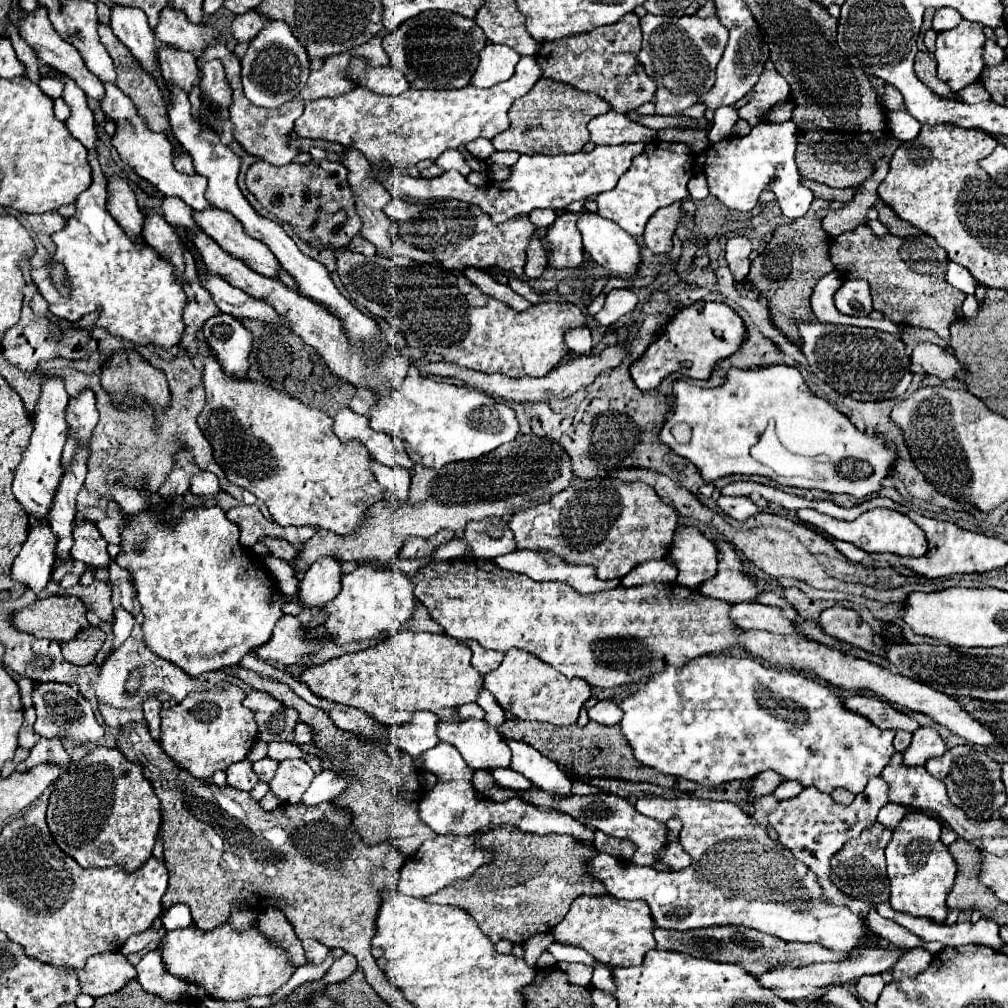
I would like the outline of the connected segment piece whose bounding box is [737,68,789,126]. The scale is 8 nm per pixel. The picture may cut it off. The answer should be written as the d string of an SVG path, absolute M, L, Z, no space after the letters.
M765 68L759 76L755 88L747 94L749 102L739 108L739 118L747 120L749 126L757 126L767 120L767 112L771 112L779 102L789 98L789 84L775 68Z

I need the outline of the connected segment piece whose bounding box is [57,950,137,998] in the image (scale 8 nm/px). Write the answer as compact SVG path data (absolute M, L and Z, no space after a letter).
M117 950L91 956L83 968L61 966L57 970L75 974L79 978L81 992L95 998L111 992L119 992L129 980L137 976L135 966L131 966L127 958Z

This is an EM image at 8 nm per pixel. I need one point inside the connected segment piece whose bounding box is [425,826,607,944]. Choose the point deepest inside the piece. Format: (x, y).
(527, 889)

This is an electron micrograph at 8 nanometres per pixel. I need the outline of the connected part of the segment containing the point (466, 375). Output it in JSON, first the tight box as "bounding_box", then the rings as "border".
{"bounding_box":[413,344,625,402],"border":[[[615,344],[611,348],[605,348],[599,356],[579,356],[575,360],[567,360],[563,362],[561,366],[557,366],[555,370],[551,370],[547,376],[541,376],[541,378],[533,378],[533,376],[523,376],[523,378],[507,378],[505,374],[483,374],[483,372],[475,372],[475,370],[467,370],[467,368],[461,368],[461,366],[451,366],[447,362],[439,362],[439,364],[423,364],[421,360],[413,360],[417,364],[417,368],[427,376],[427,374],[435,374],[435,376],[455,376],[459,378],[461,382],[465,382],[467,386],[475,388],[475,390],[481,390],[481,392],[487,392],[495,398],[501,398],[501,400],[513,400],[513,402],[541,402],[541,400],[551,400],[551,398],[567,398],[567,396],[573,396],[579,388],[585,388],[589,386],[597,376],[599,372],[607,370],[607,368],[613,368],[617,366],[623,356],[625,356],[625,348],[623,344]]]}

